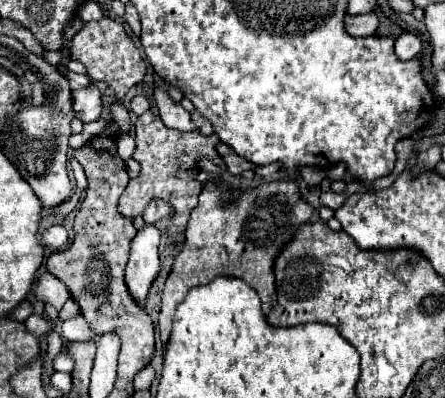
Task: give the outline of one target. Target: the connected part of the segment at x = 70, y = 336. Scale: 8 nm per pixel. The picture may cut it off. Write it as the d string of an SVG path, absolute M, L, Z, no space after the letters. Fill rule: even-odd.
M82 316L70 318L62 324L62 336L68 342L86 342L86 340L92 340L94 334L96 332L90 328L90 324Z

